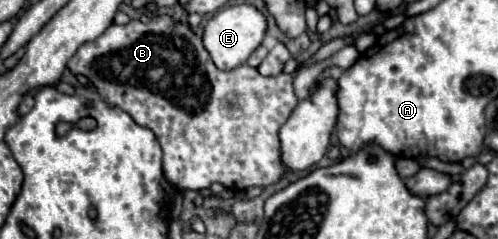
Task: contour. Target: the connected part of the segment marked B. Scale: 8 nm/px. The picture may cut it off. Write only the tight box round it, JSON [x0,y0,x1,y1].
[68,16,298,190]

